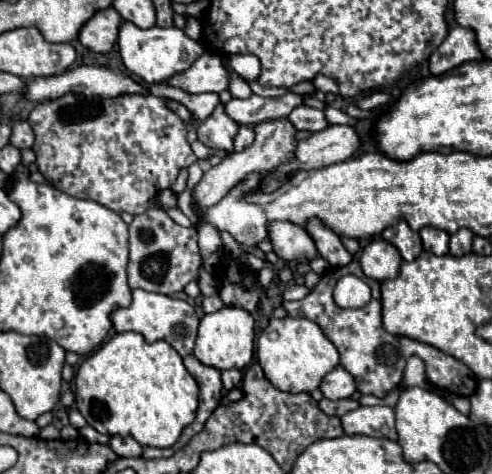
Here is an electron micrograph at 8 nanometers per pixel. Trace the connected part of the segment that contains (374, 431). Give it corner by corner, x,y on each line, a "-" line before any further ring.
360,406
342,416
342,428
348,436
362,434
396,440
394,410
388,406

